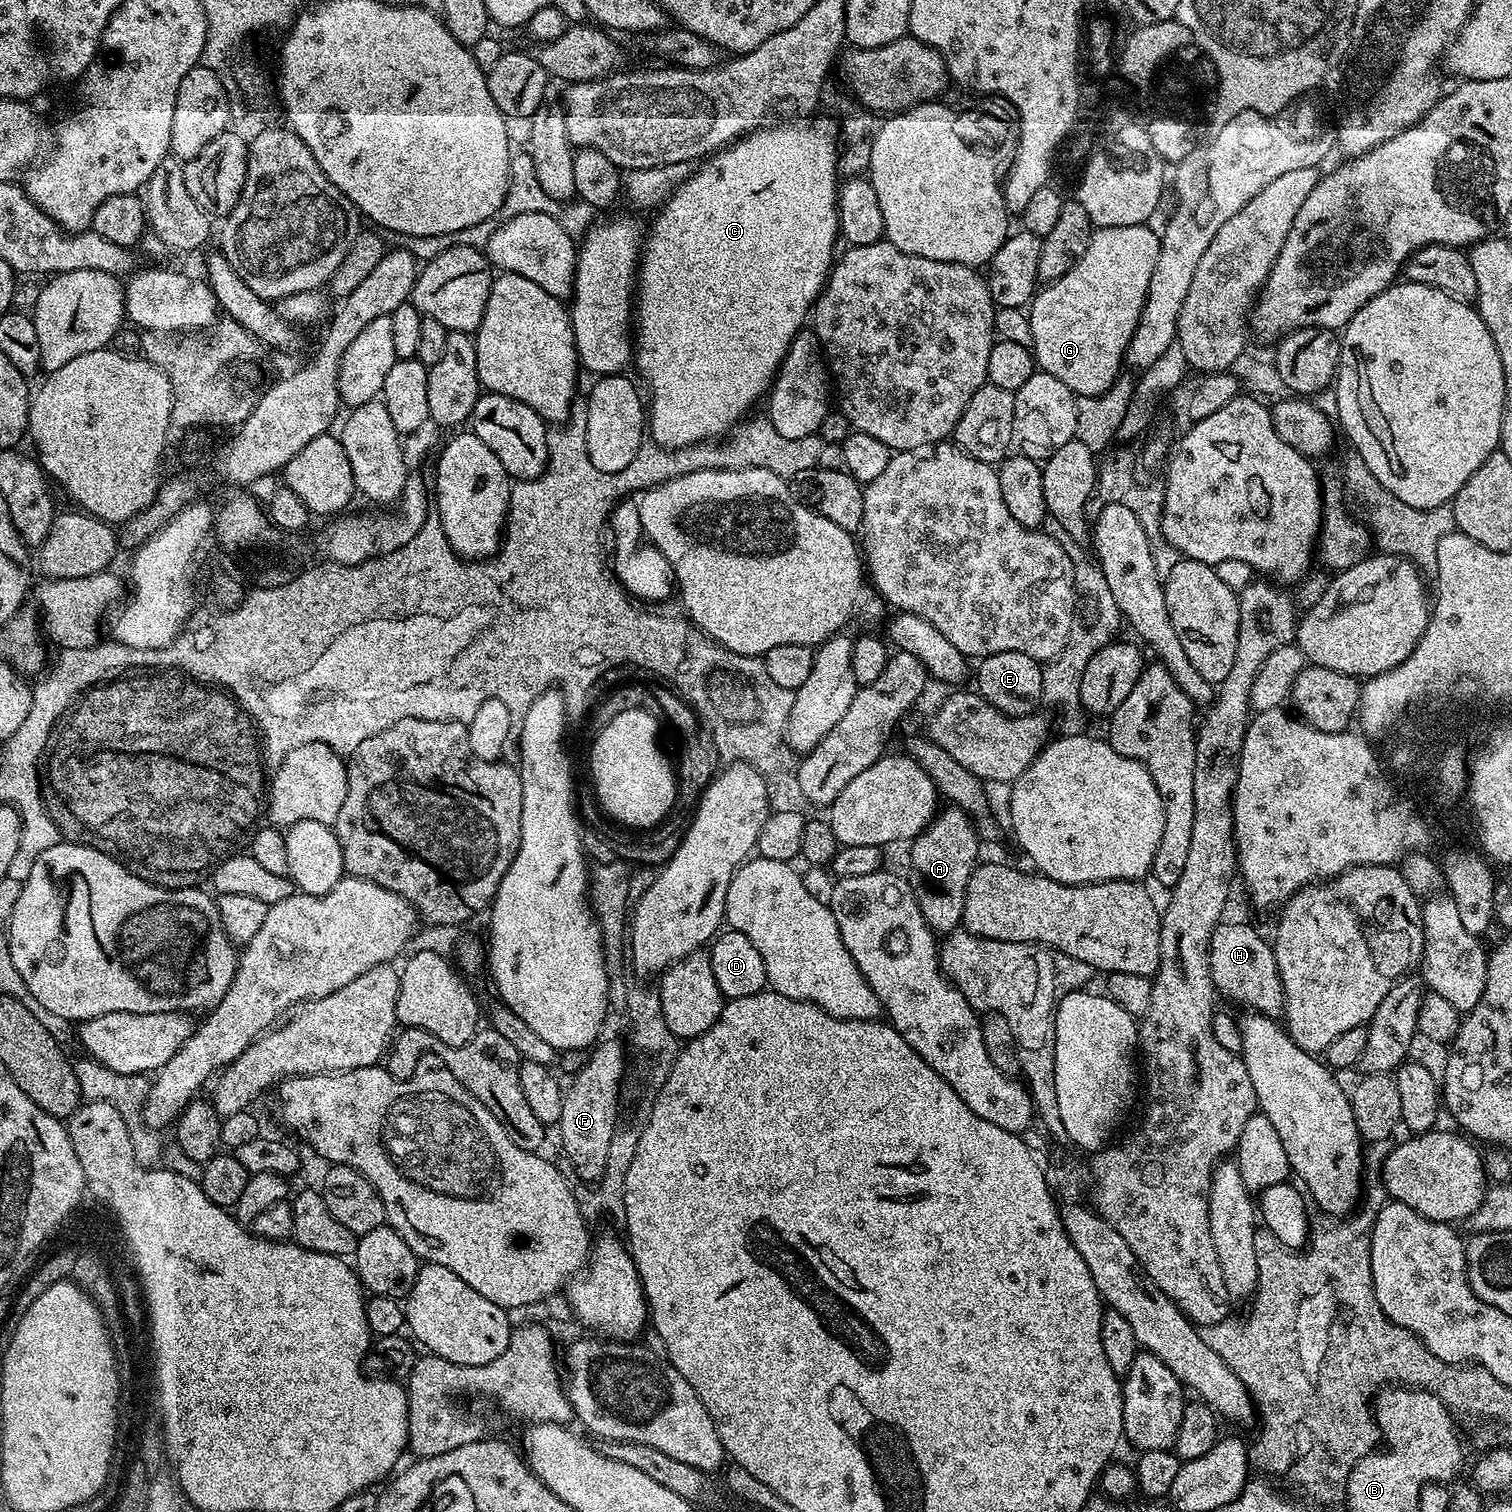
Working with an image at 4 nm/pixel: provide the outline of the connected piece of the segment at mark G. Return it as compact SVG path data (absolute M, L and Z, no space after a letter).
M1148 224L1096 228L1086 246L1086 254L1082 254L1062 278L1045 283L1030 301L1026 313L1033 335L1031 350L1037 369L1058 378L1077 397L1103 397L1122 372L1130 338L1140 324L1150 274L1154 274L1159 257L1160 236L1157 229L1155 232Z

